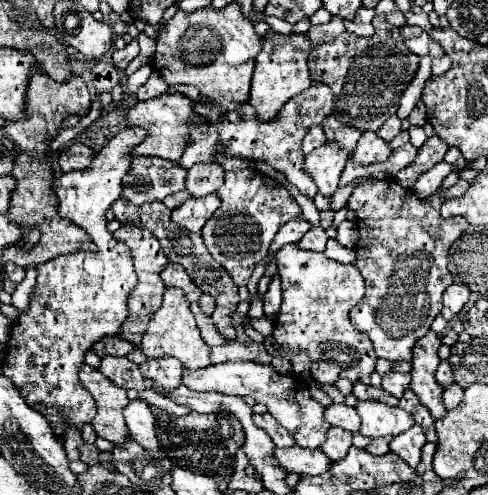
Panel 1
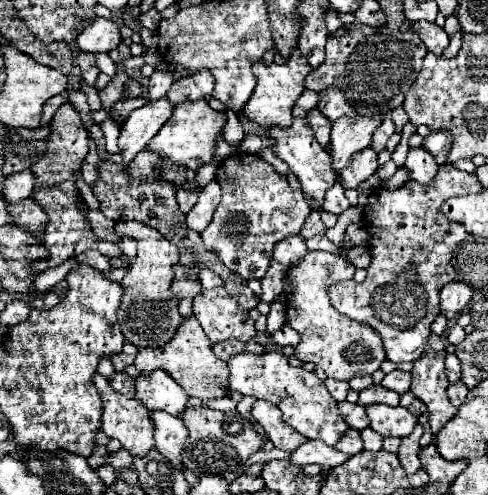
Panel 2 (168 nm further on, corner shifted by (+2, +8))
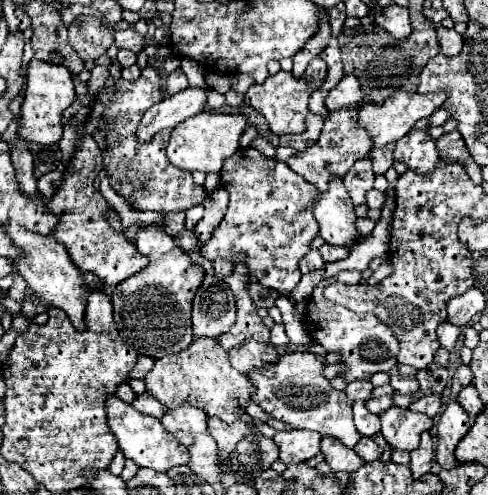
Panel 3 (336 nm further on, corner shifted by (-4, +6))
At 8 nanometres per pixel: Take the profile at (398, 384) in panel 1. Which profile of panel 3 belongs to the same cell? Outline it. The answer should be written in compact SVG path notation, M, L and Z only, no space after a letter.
M392 376L390 386L398 394L414 394L418 390L418 380L414 376Z

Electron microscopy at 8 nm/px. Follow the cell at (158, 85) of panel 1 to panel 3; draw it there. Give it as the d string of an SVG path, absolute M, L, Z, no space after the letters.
M180 68L166 76L166 94L168 96L172 96L172 94L184 90L184 88L188 88L188 80L186 80L186 74Z

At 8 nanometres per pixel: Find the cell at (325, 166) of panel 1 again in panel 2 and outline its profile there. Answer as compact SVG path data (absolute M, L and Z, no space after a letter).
M358 116L354 120L342 118L332 124L332 136L330 136L330 156L332 166L336 172L346 168L350 162L350 156L362 152L372 144L372 134L382 124L384 116Z

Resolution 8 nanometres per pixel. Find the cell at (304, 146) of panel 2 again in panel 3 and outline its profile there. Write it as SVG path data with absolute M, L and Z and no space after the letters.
M330 176L328 190L318 192L314 216L320 224L320 236L330 244L346 246L356 236L360 236L354 228L354 204L348 198L348 190L344 188L340 176Z

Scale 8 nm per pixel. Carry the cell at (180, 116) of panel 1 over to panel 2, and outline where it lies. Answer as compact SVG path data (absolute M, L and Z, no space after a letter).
M198 100L198 102L186 102L186 104L178 104L174 108L172 118L160 128L160 132L152 138L152 142L148 144L148 148L160 156L170 158L176 164L182 164L190 170L198 170L200 166L208 164L214 160L214 152L216 152L216 140L218 134L222 132L226 124L226 112L218 112L212 110L208 106L206 100Z

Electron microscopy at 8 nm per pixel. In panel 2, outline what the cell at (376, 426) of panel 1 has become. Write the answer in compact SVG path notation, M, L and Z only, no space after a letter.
M372 404L366 408L370 416L370 428L380 436L410 436L414 426L418 424L416 416L402 406L386 406L386 404Z

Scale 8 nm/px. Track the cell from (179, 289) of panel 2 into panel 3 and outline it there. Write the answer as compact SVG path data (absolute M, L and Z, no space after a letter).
M200 254L194 256L196 264L206 268L206 276L194 296L194 310L192 310L192 330L194 336L220 336L230 330L236 320L236 306L234 296L228 284L216 278L212 264L204 260Z

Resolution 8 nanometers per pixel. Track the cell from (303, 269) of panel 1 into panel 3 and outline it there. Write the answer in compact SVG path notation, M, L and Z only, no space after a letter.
M356 270L340 272L334 278L322 280L314 288L310 302L308 302L308 312L306 312L306 326L308 326L312 340L322 344L326 348L326 352L334 352L334 354L342 356L340 364L344 364L346 370L342 370L338 376L344 378L346 382L364 380L376 372L388 372L390 368L394 368L396 356L398 356L398 340L396 340L394 332L372 313L356 314L348 308L342 308L340 304L328 302L322 292L324 292L324 286L328 286L332 282L358 282L358 272Z

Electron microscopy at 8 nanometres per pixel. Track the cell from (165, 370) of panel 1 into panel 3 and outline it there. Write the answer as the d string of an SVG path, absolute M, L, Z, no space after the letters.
M184 402L176 408L168 408L160 418L160 424L170 432L180 444L190 446L192 436L206 432L206 412Z

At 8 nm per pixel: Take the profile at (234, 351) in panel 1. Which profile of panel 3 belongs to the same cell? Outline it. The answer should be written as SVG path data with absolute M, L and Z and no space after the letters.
M248 340L242 346L234 346L228 352L228 356L230 356L230 364L242 374L246 374L248 370L258 368L262 364L278 360L278 352L272 344L258 344L254 340Z

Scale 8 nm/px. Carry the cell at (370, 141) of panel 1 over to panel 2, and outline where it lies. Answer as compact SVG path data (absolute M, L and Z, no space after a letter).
M366 148L358 152L350 164L340 172L340 182L344 188L358 188L362 182L366 182L378 168L378 154L374 150Z

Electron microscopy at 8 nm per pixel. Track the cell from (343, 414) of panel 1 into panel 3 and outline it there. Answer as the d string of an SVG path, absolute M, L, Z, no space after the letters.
M354 402L352 404L354 408L354 424L356 424L356 430L364 436L374 436L380 432L380 420L376 414L372 414L364 402Z

